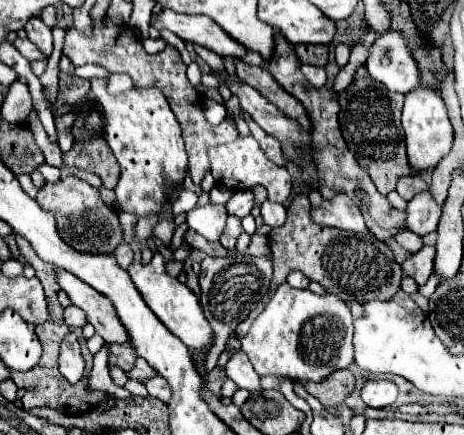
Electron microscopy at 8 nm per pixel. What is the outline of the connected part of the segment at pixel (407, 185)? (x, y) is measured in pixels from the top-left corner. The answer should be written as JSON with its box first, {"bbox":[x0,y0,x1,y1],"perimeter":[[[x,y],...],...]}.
{"bbox":[397,175,427,201],"perimeter":[[[407,175],[407,177],[399,177],[397,181],[397,193],[407,201],[425,189],[427,189],[427,183],[421,179],[421,175]]]}

